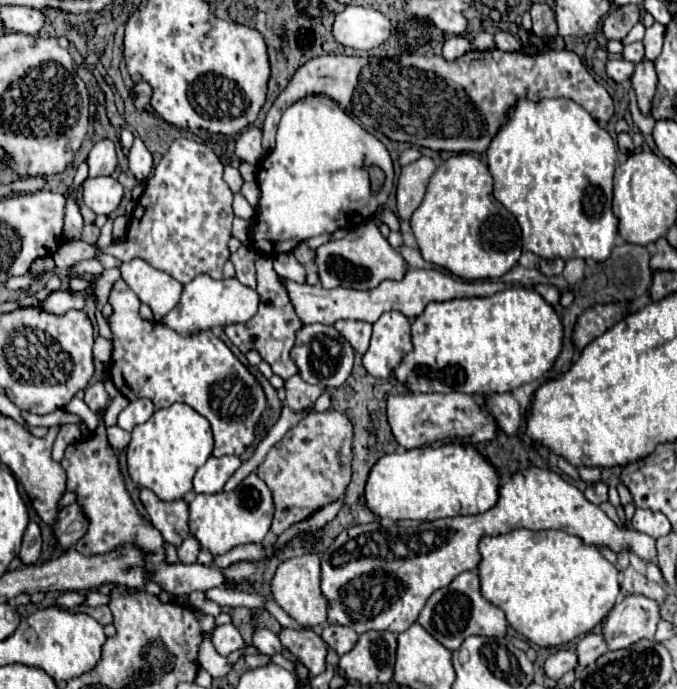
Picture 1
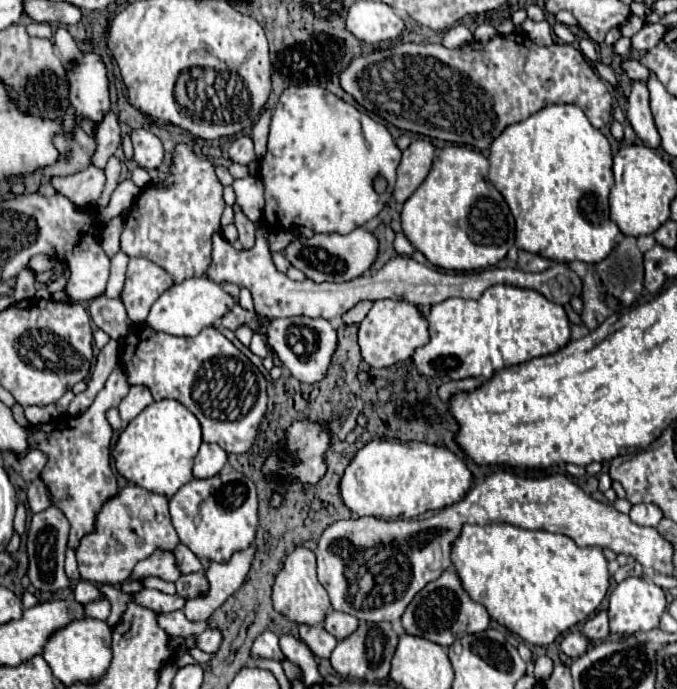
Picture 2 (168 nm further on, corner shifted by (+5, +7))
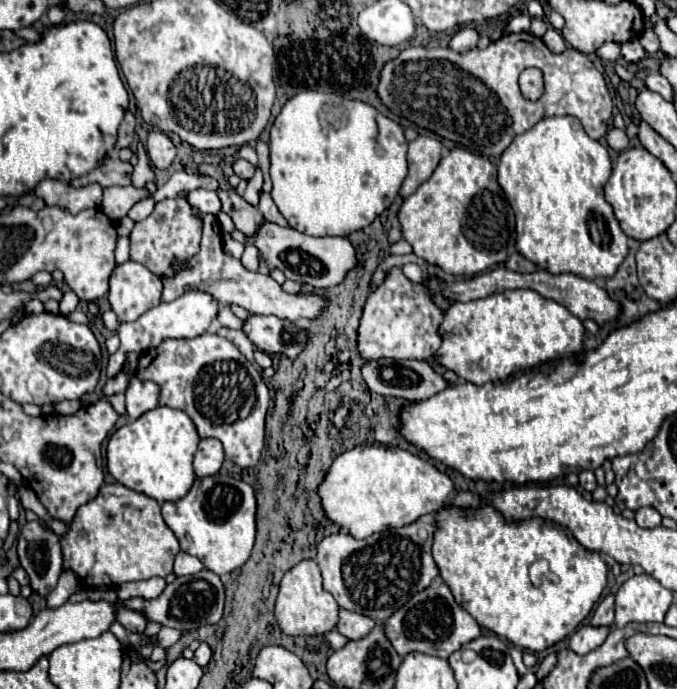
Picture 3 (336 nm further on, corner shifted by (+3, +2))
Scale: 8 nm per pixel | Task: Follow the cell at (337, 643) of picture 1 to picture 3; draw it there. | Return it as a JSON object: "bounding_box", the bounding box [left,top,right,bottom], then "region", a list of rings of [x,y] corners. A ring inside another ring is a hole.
{"bounding_box":[336,609,376,639],"region":[[[340,609],[340,621],[338,621],[336,629],[342,635],[346,635],[348,639],[362,639],[374,629],[374,625],[376,625],[376,621],[366,615],[360,615],[360,613],[354,613],[348,609]]]}

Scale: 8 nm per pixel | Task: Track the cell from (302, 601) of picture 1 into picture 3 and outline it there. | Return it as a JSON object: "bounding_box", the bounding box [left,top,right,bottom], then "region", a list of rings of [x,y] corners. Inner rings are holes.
{"bounding_box":[276,559,338,637],"region":[[[306,559],[298,565],[294,565],[280,583],[280,593],[276,599],[276,621],[280,625],[280,629],[286,635],[294,635],[294,637],[304,637],[304,635],[326,635],[330,633],[336,623],[338,623],[338,603],[336,599],[322,589],[322,577],[320,577],[320,569],[316,565],[316,561]]]}

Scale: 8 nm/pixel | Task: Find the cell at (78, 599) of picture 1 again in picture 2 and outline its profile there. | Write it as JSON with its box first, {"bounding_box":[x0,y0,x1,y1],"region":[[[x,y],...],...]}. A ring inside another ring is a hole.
{"bounding_box":[74,580,102,604],"region":[[[86,580],[78,582],[78,584],[76,584],[76,588],[74,588],[74,598],[76,598],[80,604],[92,602],[92,600],[96,600],[96,598],[100,598],[100,596],[102,596],[102,594],[98,592],[98,588],[96,588],[94,584],[86,582]]]}

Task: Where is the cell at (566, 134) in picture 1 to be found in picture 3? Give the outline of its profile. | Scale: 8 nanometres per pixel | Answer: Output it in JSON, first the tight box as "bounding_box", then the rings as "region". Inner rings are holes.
{"bounding_box":[498,117,628,279],"region":[[[548,117],[530,131],[516,135],[498,163],[498,183],[506,191],[516,215],[516,249],[536,267],[560,275],[574,273],[584,279],[608,279],[628,255],[628,237],[620,229],[610,203],[604,199],[604,183],[610,177],[608,151],[590,139],[576,117]]]}

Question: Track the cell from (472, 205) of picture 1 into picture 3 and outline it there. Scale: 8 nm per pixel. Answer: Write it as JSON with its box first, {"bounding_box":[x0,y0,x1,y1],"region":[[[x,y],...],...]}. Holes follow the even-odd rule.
{"bounding_box":[398,147,516,275],"region":[[[460,147],[448,151],[438,163],[432,177],[424,181],[410,197],[404,199],[398,211],[398,221],[402,225],[402,235],[412,245],[414,253],[426,259],[430,265],[438,265],[452,275],[482,273],[492,265],[504,263],[510,251],[516,249],[514,211],[496,181],[496,167],[486,157],[474,155]]]}

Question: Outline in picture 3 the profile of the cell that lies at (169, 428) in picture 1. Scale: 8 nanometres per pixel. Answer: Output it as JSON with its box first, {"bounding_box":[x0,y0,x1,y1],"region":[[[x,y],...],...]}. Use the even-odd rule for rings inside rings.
{"bounding_box":[106,407,198,503],"region":[[[156,407],[114,431],[106,447],[106,467],[118,483],[132,491],[144,493],[158,503],[178,501],[194,483],[196,475],[192,469],[192,457],[198,449],[198,441],[196,427],[184,411]]]}

